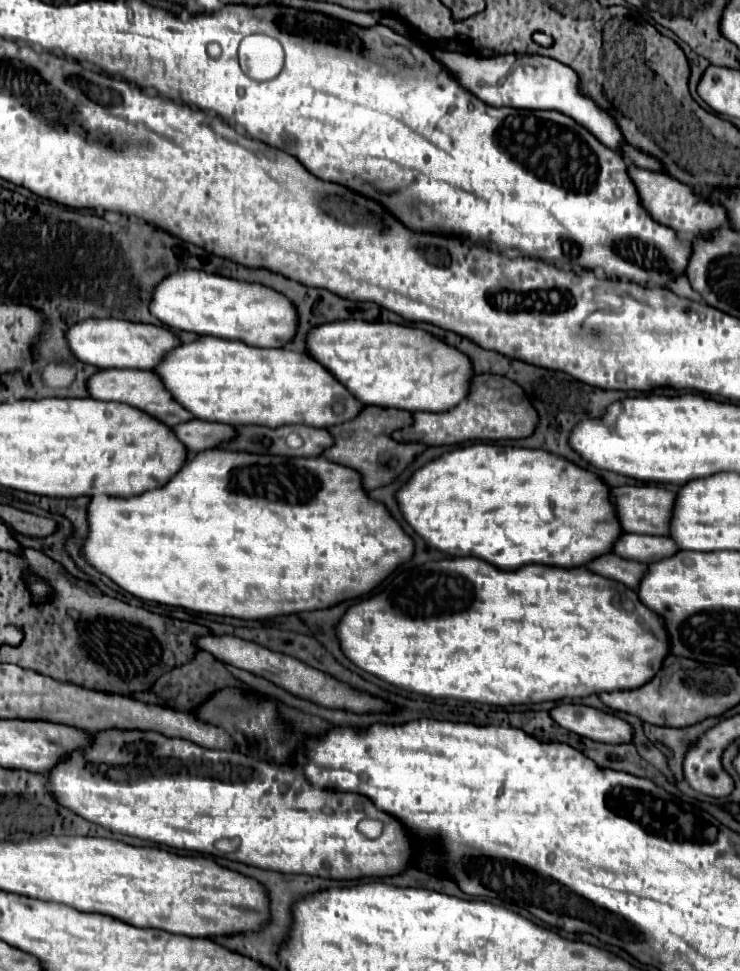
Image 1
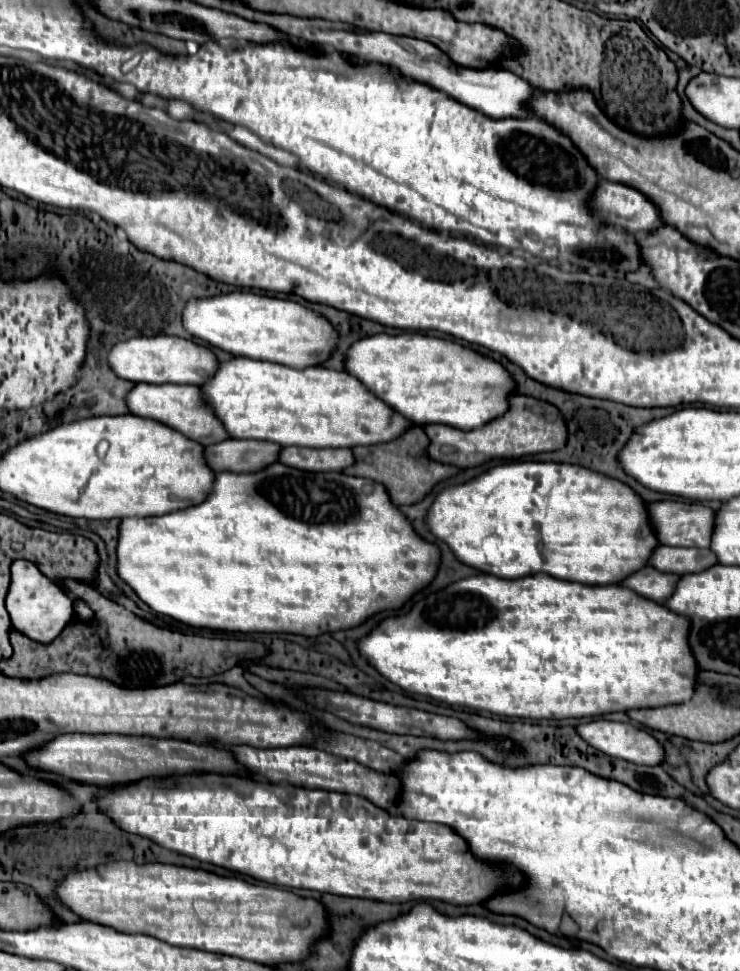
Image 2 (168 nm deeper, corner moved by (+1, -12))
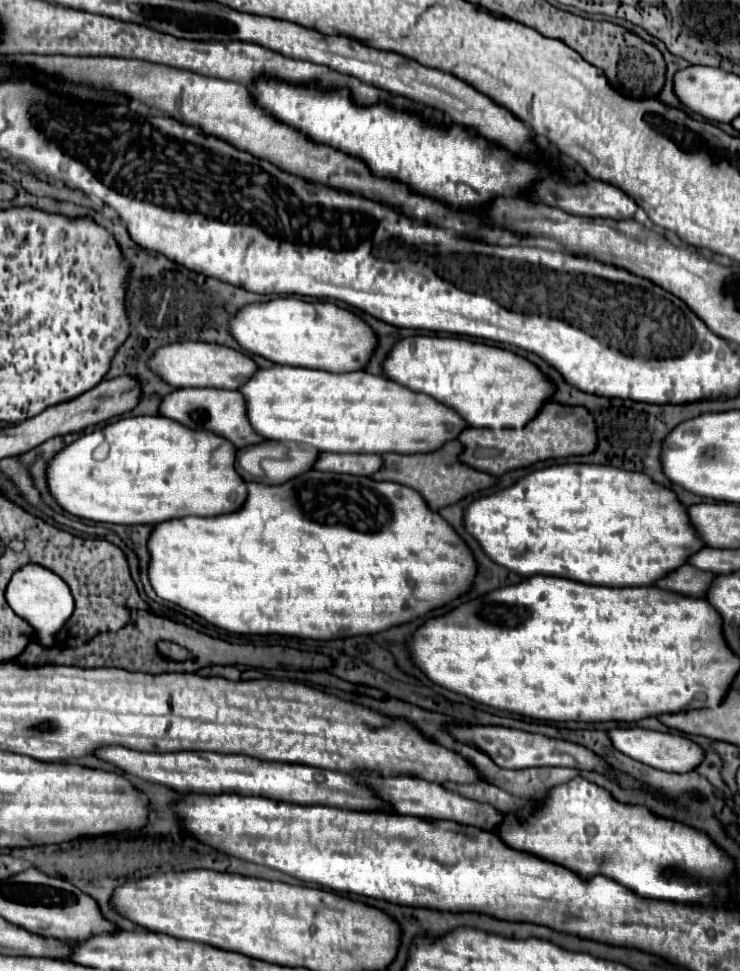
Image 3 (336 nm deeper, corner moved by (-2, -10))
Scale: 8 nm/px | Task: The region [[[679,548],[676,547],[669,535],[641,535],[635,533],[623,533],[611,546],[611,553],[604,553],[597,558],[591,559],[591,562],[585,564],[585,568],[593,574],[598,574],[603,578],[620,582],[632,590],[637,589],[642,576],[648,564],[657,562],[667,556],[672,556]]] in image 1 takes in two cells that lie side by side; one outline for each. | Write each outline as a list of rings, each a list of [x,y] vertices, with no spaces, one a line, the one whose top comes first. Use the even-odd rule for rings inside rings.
[[[623,533],[612,544],[611,553],[648,565],[672,556],[678,549],[669,535]]]
[[[614,553],[601,554],[585,564],[585,568],[593,574],[620,582],[632,590],[637,589],[646,567],[646,564],[635,560],[626,560]]]

